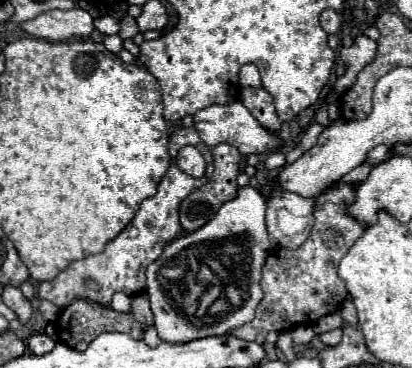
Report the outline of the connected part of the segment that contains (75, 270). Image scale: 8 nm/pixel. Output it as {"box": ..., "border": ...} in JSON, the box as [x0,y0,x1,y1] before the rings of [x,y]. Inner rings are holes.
{"box":[37,127,213,309],"border":[[[185,127],[185,129],[179,129],[171,135],[169,139],[169,155],[173,159],[173,165],[169,167],[169,171],[165,173],[165,177],[161,179],[159,187],[157,187],[157,195],[143,201],[139,211],[135,213],[133,221],[113,239],[107,243],[107,247],[97,253],[97,255],[89,255],[85,259],[79,259],[79,261],[73,261],[67,265],[65,271],[61,271],[55,279],[51,281],[43,281],[39,285],[39,291],[37,291],[37,297],[39,299],[47,299],[51,301],[53,305],[57,305],[59,309],[71,305],[75,299],[87,299],[87,301],[93,301],[93,303],[99,303],[103,307],[109,307],[111,305],[111,297],[115,293],[125,293],[129,297],[137,297],[141,293],[145,293],[145,269],[149,263],[153,263],[165,249],[165,245],[169,241],[173,241],[179,233],[181,233],[181,223],[179,223],[179,207],[181,207],[181,201],[193,193],[195,189],[199,189],[201,185],[205,185],[209,179],[211,179],[211,173],[213,173],[213,157],[211,157],[211,149],[203,145],[203,141],[199,139],[197,131],[193,127]],[[185,145],[193,145],[197,147],[203,157],[205,157],[205,163],[207,163],[207,171],[203,177],[195,179],[187,173],[183,173],[177,165],[175,165],[175,157],[177,157],[177,151]]]}

